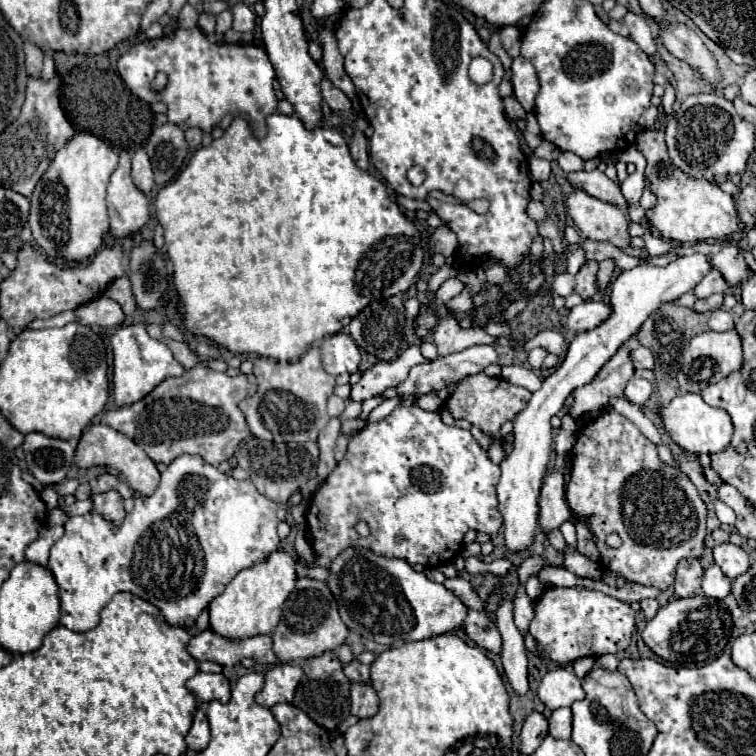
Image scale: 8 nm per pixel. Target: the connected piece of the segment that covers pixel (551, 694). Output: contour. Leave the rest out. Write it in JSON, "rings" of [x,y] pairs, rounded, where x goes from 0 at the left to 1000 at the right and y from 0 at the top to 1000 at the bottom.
{"rings":[[[735,884],[717,897],[712,907],[712,923],[728,939],[735,939],[743,934],[757,934],[762,926],[772,926],[772,913],[759,889]]]}

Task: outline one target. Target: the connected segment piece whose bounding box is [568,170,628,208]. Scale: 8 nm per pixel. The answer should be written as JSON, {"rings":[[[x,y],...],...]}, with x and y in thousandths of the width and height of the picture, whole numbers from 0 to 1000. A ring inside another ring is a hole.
{"rings":[[[794,225],[757,228],[757,230],[751,230],[751,238],[754,238],[754,243],[759,249],[772,249],[772,254],[778,254],[780,259],[788,259],[788,262],[794,262],[799,267],[815,270],[820,275],[831,275],[831,267],[828,267],[828,262],[820,254],[820,243],[807,238]]]}

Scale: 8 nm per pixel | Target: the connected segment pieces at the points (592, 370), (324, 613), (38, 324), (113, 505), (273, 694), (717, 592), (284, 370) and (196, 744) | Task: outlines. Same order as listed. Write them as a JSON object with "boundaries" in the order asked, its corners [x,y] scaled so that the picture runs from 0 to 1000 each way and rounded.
{"boundaries":[[[[926,333],[899,339],[881,352],[847,349],[836,357],[825,357],[807,378],[810,418],[799,429],[794,429],[794,434],[762,442],[762,447],[751,458],[746,479],[735,487],[733,495],[720,500],[717,513],[704,521],[698,537],[680,553],[680,590],[669,608],[661,614],[664,630],[659,638],[659,675],[667,685],[667,717],[672,730],[685,733],[696,728],[704,720],[712,698],[712,656],[730,598],[728,553],[738,548],[738,542],[746,537],[746,529],[757,521],[759,513],[786,503],[791,489],[815,468],[815,463],[825,452],[831,452],[844,439],[849,426],[862,413],[868,413],[876,402],[892,399],[902,389],[915,386],[915,381],[937,362],[937,357],[939,347]]],[[[394,765],[392,780],[378,791],[373,802],[370,825],[360,839],[360,860],[370,876],[405,873],[447,857],[450,852],[455,852],[458,841],[460,841],[460,831],[447,812],[444,796],[439,794],[439,786],[434,783],[431,770]]],[[[90,410],[90,413],[79,413],[79,415],[74,415],[74,418],[63,421],[63,423],[42,423],[42,426],[37,429],[37,434],[71,434],[71,431],[93,429],[93,426],[98,426],[98,423],[101,423],[98,413]]],[[[151,648],[146,651],[135,651],[122,656],[124,661],[124,677],[132,677],[135,683],[143,683],[143,688],[148,688],[151,693],[159,693],[159,688],[164,685],[164,669],[161,669],[161,656]]],[[[365,878],[349,889],[349,910],[339,918],[339,929],[349,937],[360,937],[370,929],[384,931],[392,905],[397,902],[399,884],[394,878]]],[[[939,746],[931,754],[929,780],[931,780],[934,788],[942,788],[947,794],[955,794],[966,786],[966,765],[952,754],[950,746]]],[[[413,458],[397,476],[376,484],[357,484],[354,474],[339,474],[336,497],[341,503],[341,519],[317,534],[317,542],[325,550],[331,571],[344,582],[360,582],[360,585],[418,585],[421,571],[437,556],[437,550],[431,548],[431,529],[444,511],[444,500],[426,487],[423,463]]],[[[259,937],[257,942],[257,952],[254,952],[254,963],[246,971],[246,984],[251,992],[270,992],[278,981],[278,960],[275,960],[275,950],[270,944],[270,937]]]]}

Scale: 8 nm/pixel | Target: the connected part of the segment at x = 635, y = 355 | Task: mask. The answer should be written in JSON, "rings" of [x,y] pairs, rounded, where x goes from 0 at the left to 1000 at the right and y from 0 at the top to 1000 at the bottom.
{"rings":[[[841,458],[841,460],[836,460],[833,474],[836,474],[839,487],[857,487],[857,489],[862,489],[865,471],[862,471],[862,466],[857,466],[857,460],[852,460],[852,458]]]}

